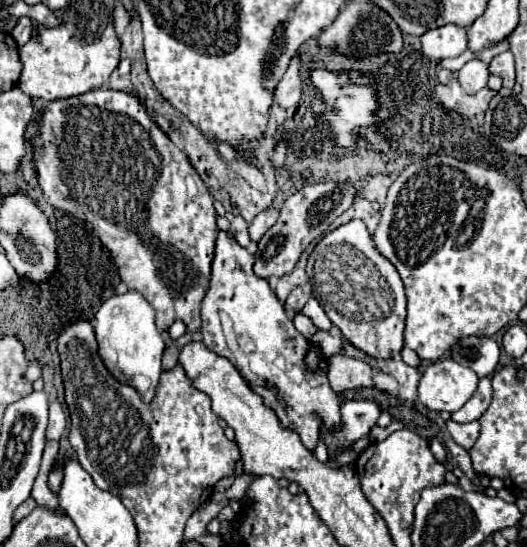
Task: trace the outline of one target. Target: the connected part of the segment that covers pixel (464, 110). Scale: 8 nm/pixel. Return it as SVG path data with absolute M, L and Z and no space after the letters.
M457 78L449 80L447 84L435 84L435 92L437 92L439 102L445 108L449 108L449 110L453 110L465 118L485 114L491 98L497 94L495 90L491 90L487 86L483 90L479 90L477 94L465 94L465 90L461 90Z

